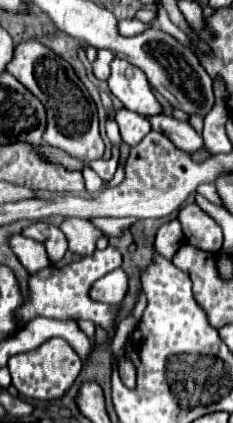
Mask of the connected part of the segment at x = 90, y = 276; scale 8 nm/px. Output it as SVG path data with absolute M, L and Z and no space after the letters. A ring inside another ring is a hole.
M108 246L106 250L94 250L94 254L66 264L64 268L46 268L38 274L30 276L30 298L24 302L24 306L20 308L20 322L26 324L28 320L36 318L36 316L52 316L52 318L60 318L60 320L74 320L74 318L84 318L84 320L92 320L94 324L110 330L112 322L116 318L116 306L108 306L102 302L94 302L88 296L90 286L106 276L108 272L116 270L122 264L122 256L116 248Z

